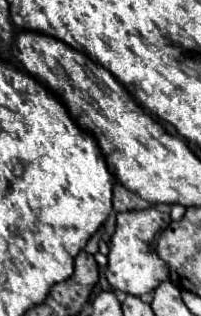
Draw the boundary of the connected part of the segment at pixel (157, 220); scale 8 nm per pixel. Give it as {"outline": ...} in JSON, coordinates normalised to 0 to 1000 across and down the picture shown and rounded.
{"outline":[[[731,655],[701,668],[622,668],[582,674],[582,725],[552,750],[552,788],[542,788],[542,845],[532,845],[532,889],[572,921],[622,921],[642,934],[721,934],[751,927],[791,896],[841,883],[841,845],[831,832],[761,794],[761,763],[801,718],[811,674],[791,674],[771,655]]]}

